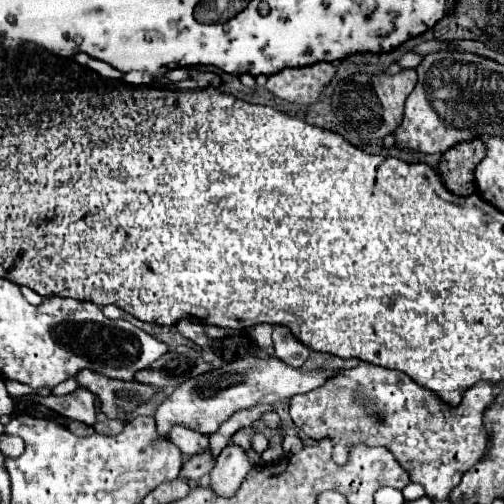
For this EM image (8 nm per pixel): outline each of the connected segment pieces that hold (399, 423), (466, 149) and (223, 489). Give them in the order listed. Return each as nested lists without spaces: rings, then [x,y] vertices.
[[[359,363],[353,369],[343,369],[335,377],[331,377],[325,385],[305,393],[295,395],[291,399],[291,419],[293,423],[313,439],[331,437],[335,441],[333,459],[337,465],[347,461],[349,445],[365,443],[365,445],[383,445],[393,457],[401,463],[401,467],[409,473],[413,483],[421,483],[425,495],[431,499],[447,499],[453,487],[461,481],[463,473],[471,469],[471,465],[483,457],[487,449],[487,431],[483,425],[485,409],[495,401],[495,383],[477,383],[463,391],[463,399],[459,405],[449,405],[441,401],[433,391],[417,385],[403,371],[385,369],[373,363]]]
[[[465,141],[449,149],[437,167],[439,177],[447,191],[453,195],[473,195],[475,179],[473,169],[485,157],[485,145],[481,141]]]
[[[227,445],[219,457],[217,457],[217,463],[213,467],[213,473],[211,473],[211,487],[223,495],[223,497],[229,497],[233,495],[239,485],[243,483],[245,475],[251,471],[251,461],[249,461],[249,455],[245,453],[245,449],[237,447],[237,445]]]

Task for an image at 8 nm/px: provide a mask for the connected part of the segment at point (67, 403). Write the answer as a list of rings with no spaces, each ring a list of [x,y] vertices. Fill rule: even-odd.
[[[77,389],[65,397],[39,397],[39,403],[77,421],[83,421],[87,425],[93,425],[97,421],[95,417],[95,397],[87,389]]]

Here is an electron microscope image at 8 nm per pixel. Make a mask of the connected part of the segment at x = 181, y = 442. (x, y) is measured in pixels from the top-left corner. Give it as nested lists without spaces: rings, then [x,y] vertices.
[[[173,425],[173,429],[169,431],[169,441],[177,445],[185,457],[197,455],[205,451],[205,447],[209,447],[209,439],[203,433],[197,433],[183,425]]]

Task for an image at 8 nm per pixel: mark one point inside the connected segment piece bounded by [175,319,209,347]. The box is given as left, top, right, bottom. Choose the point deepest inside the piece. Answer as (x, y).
(194, 331)

